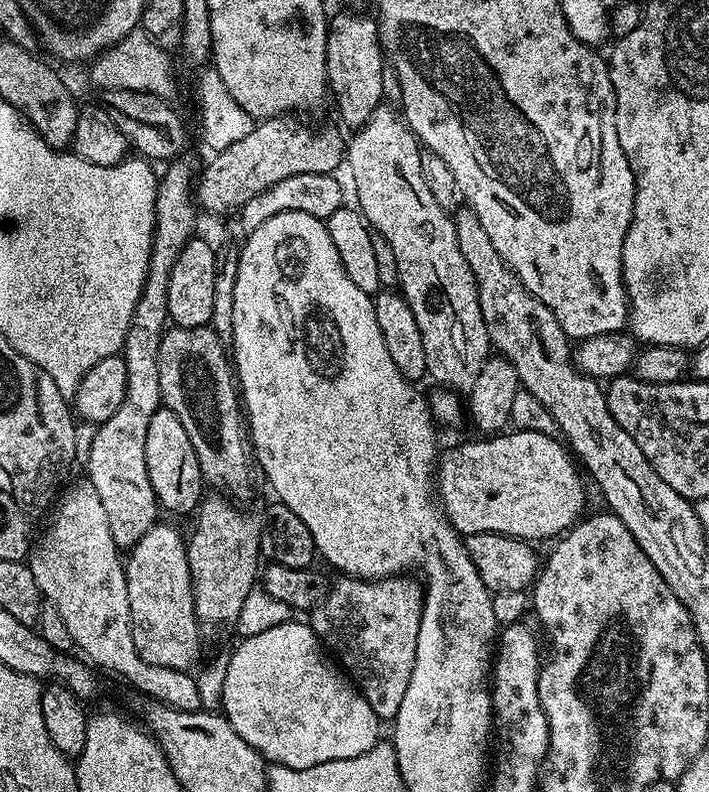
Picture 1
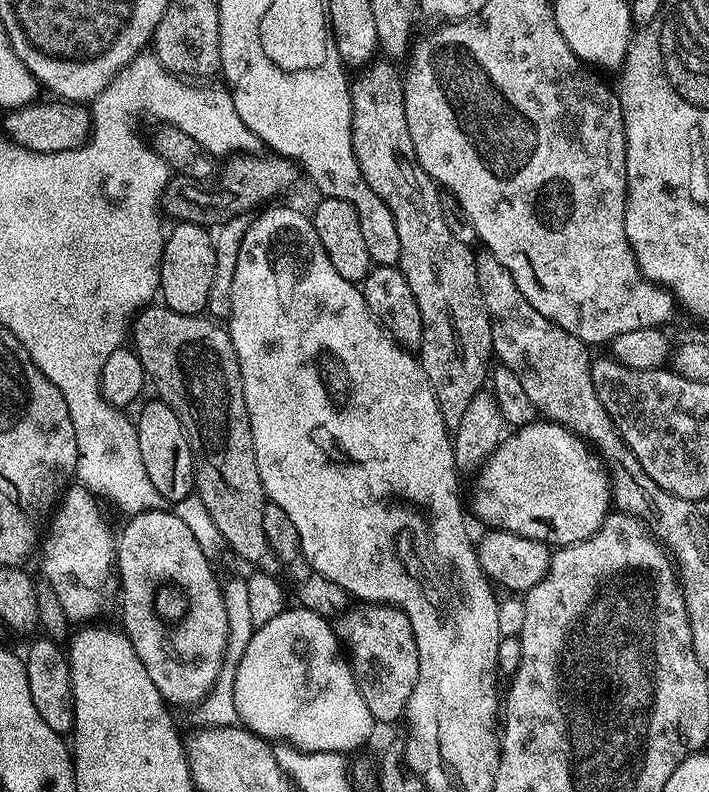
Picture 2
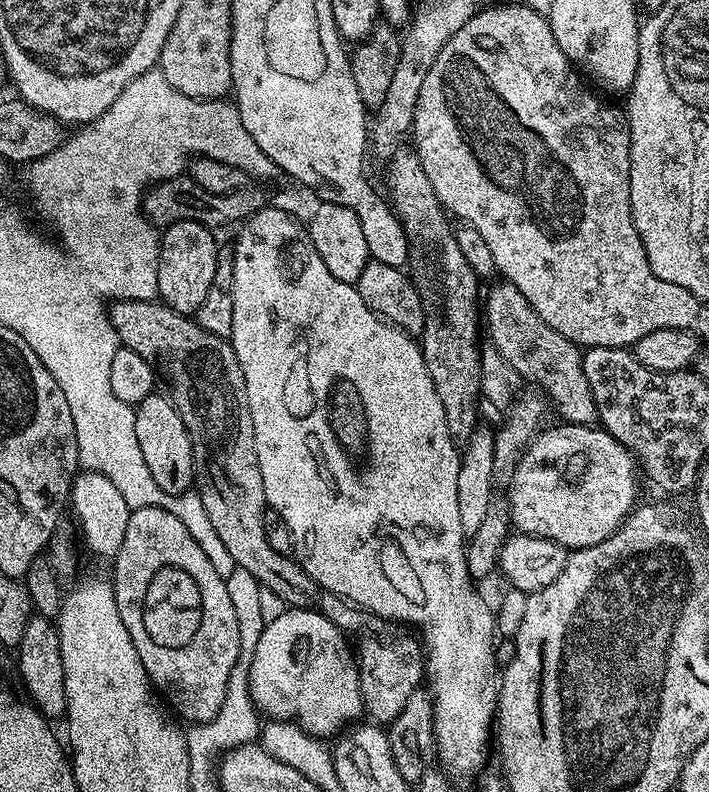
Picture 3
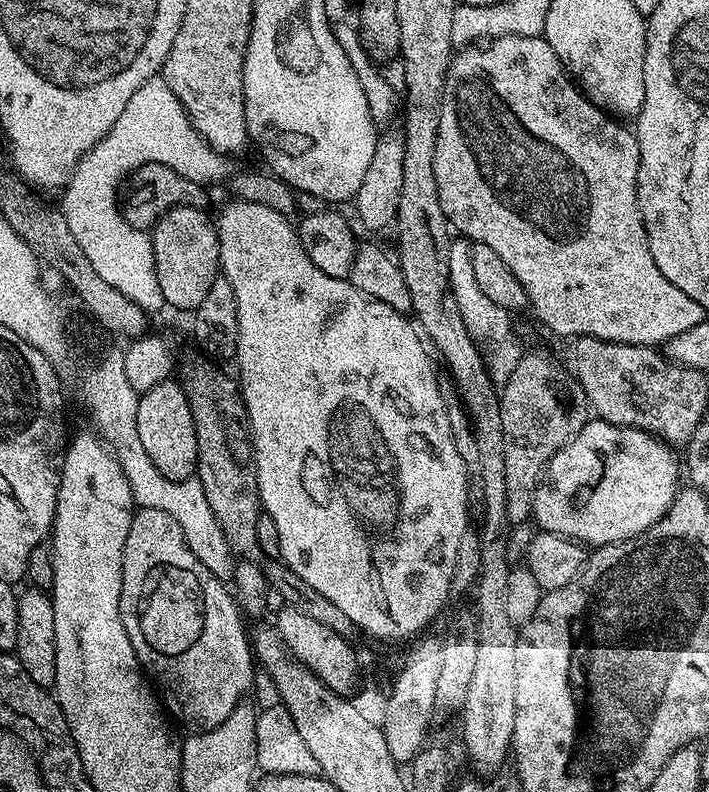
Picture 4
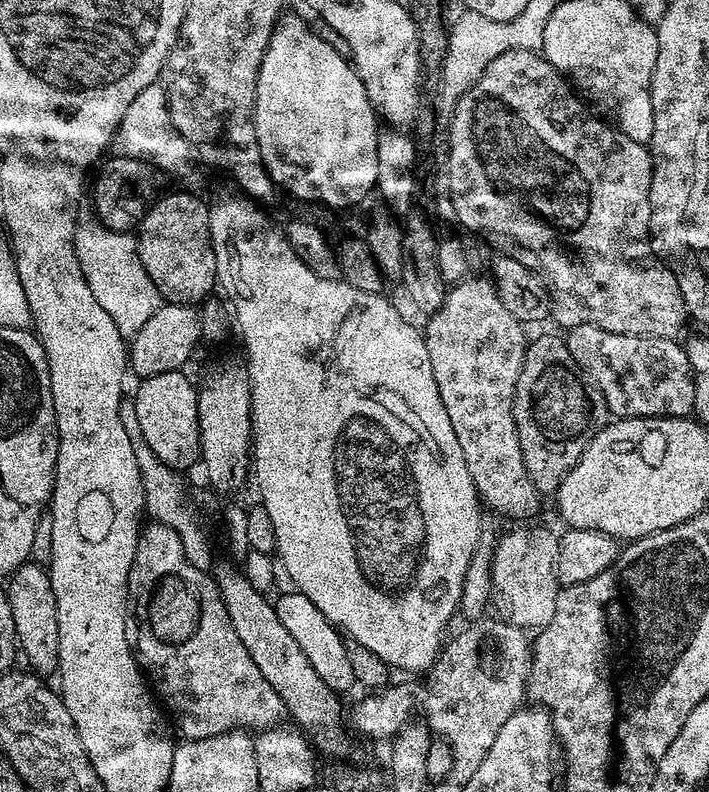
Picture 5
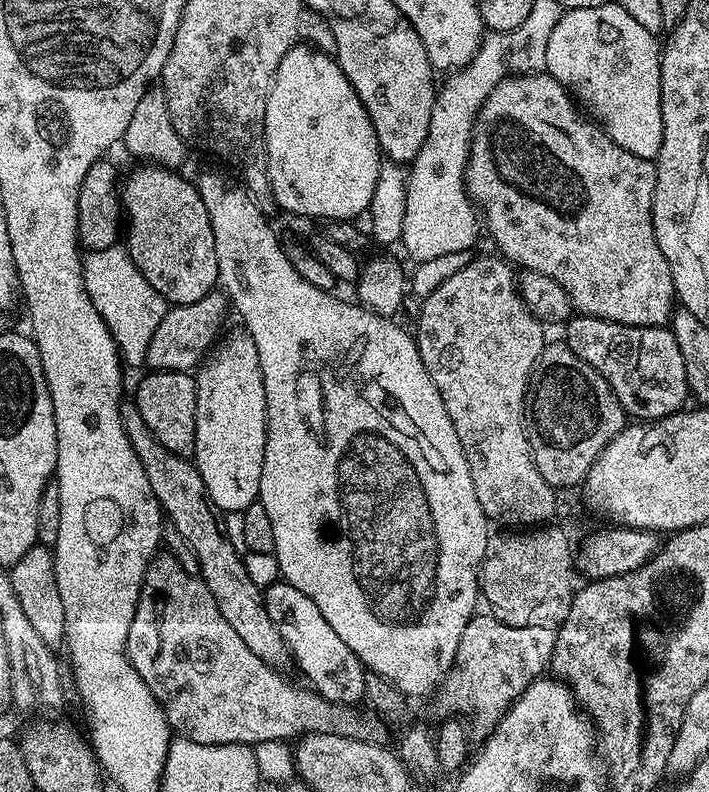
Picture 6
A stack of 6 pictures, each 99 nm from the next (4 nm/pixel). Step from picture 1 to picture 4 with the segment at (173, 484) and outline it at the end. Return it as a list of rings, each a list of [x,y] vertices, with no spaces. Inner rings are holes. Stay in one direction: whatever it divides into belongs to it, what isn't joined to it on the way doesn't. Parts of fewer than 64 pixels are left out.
[[[175,379],[163,380],[158,386],[139,393],[138,402],[138,439],[149,456],[150,462],[158,466],[158,474],[171,480],[191,480],[196,476],[196,459],[198,458],[198,438],[194,430],[194,414],[190,414],[190,404],[183,387],[175,384]]]

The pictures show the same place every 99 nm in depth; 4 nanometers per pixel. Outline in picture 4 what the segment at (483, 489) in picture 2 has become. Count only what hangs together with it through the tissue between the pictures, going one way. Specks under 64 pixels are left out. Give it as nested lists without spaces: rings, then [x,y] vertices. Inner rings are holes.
[[[599,418],[589,419],[587,426],[566,447],[555,452],[550,458],[540,483],[536,485],[536,495],[532,497],[532,516],[534,520],[540,523],[539,527],[543,531],[569,537],[584,546],[589,546],[588,544],[592,544],[591,546],[613,544],[619,540],[634,538],[638,534],[642,534],[650,525],[660,521],[668,513],[668,509],[672,507],[673,501],[677,498],[678,489],[681,487],[679,484],[680,476],[682,480],[682,464],[681,461],[680,464],[676,461],[676,456],[672,452],[675,451],[669,445],[662,440],[656,439],[649,432],[643,432],[637,428],[619,428]]]

